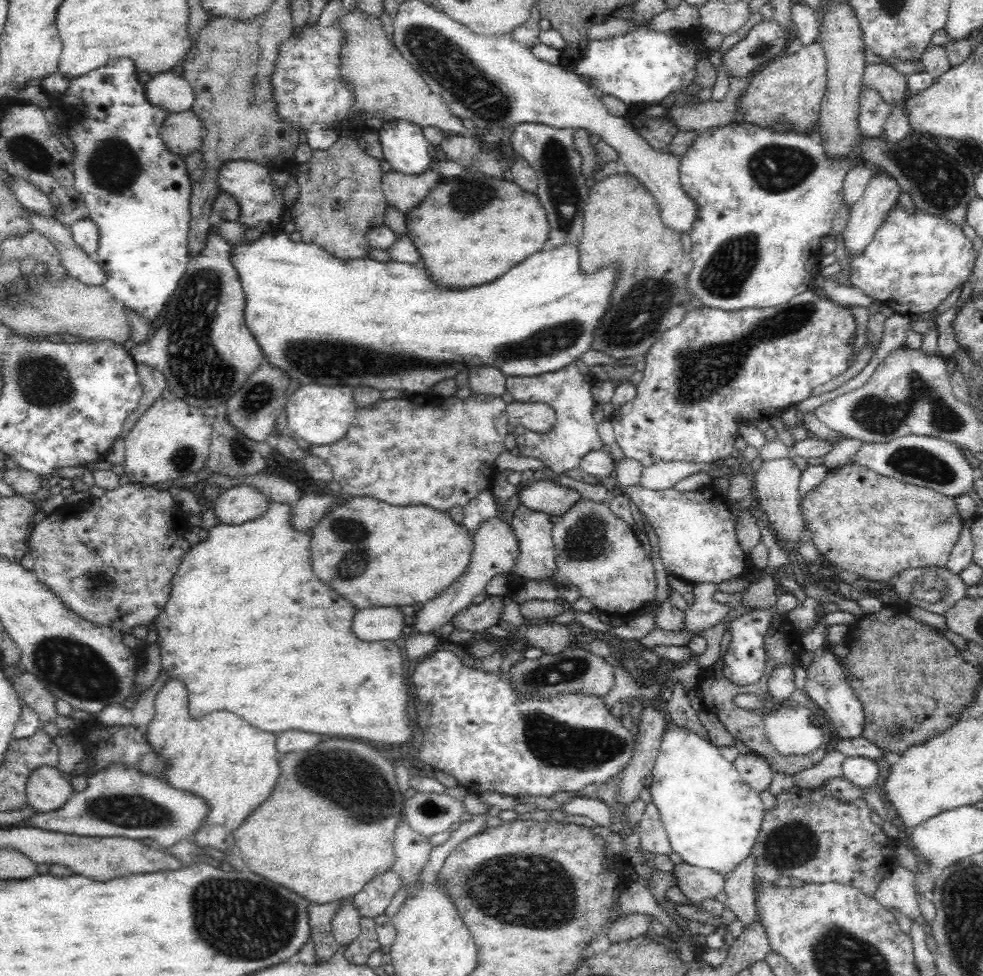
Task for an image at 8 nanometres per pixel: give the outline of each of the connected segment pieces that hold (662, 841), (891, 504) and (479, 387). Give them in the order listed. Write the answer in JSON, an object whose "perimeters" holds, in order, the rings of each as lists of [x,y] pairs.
{"perimeters":[[[[654,802],[647,804],[640,818],[638,830],[641,836],[640,845],[645,852],[654,852],[656,855],[670,855],[672,853],[664,823],[662,823],[660,812]]],[[[857,462],[829,469],[822,482],[801,500],[800,510],[820,555],[850,573],[885,583],[908,568],[944,568],[964,523],[954,498],[878,474]]],[[[479,366],[467,371],[469,382],[467,387],[472,395],[502,397],[507,391],[507,376],[500,370],[488,366]]]]}

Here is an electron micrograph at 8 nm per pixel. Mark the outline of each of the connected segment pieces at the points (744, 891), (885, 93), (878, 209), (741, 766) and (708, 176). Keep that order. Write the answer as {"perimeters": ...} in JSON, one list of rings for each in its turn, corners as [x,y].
{"perimeters":[[[[750,855],[743,860],[732,872],[732,876],[725,880],[725,892],[727,894],[726,907],[734,912],[746,928],[754,922],[756,916],[756,895],[752,880],[755,880],[754,866],[755,856]]],[[[868,63],[862,82],[892,106],[900,105],[909,95],[907,75],[890,65]]],[[[874,169],[874,175],[869,180],[862,198],[850,208],[849,220],[842,234],[846,252],[863,252],[883,223],[888,209],[898,202],[899,194],[898,183],[893,177],[882,170]]],[[[752,752],[749,754],[740,754],[736,758],[735,768],[740,777],[752,790],[762,792],[769,788],[772,781],[772,769],[762,758],[755,756]]],[[[736,120],[726,126],[708,128],[700,131],[688,150],[680,155],[679,179],[684,193],[696,203],[696,219],[690,228],[691,251],[687,256],[692,266],[688,274],[688,290],[702,300],[709,308],[735,311],[744,308],[769,308],[786,304],[800,293],[814,290],[814,278],[817,278],[823,255],[821,253],[822,236],[830,234],[832,220],[838,214],[843,200],[843,182],[853,166],[846,159],[830,159],[818,139],[808,134],[778,132],[759,127],[755,124]]]]}

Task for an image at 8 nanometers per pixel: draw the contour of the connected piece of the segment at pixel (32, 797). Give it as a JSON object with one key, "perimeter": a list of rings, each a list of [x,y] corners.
{"perimeter":[[[37,768],[30,774],[26,785],[28,806],[40,813],[63,808],[74,793],[70,783],[69,777],[57,768]]]}

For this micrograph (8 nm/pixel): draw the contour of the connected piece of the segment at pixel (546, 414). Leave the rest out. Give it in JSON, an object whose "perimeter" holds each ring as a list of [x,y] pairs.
{"perimeter":[[[513,401],[507,406],[510,424],[523,426],[535,433],[548,432],[554,426],[555,412],[548,404]]]}

